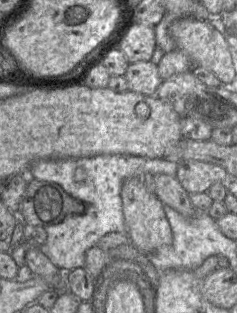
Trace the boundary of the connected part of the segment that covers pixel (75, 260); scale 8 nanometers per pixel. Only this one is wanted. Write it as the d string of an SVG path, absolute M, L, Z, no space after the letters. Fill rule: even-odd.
M105 154L78 159L44 159L36 161L27 173L29 178L56 183L70 196L82 201L86 205L84 214L69 216L60 223L45 228L47 232L47 240L45 244L39 246L41 251L55 266L64 272L85 267L86 251L91 247L96 246L103 236L111 232L126 233L121 198L123 182L128 178L138 177L144 173L151 173L153 175L167 174L176 177L177 167L178 163L164 158L147 158L122 154Z

